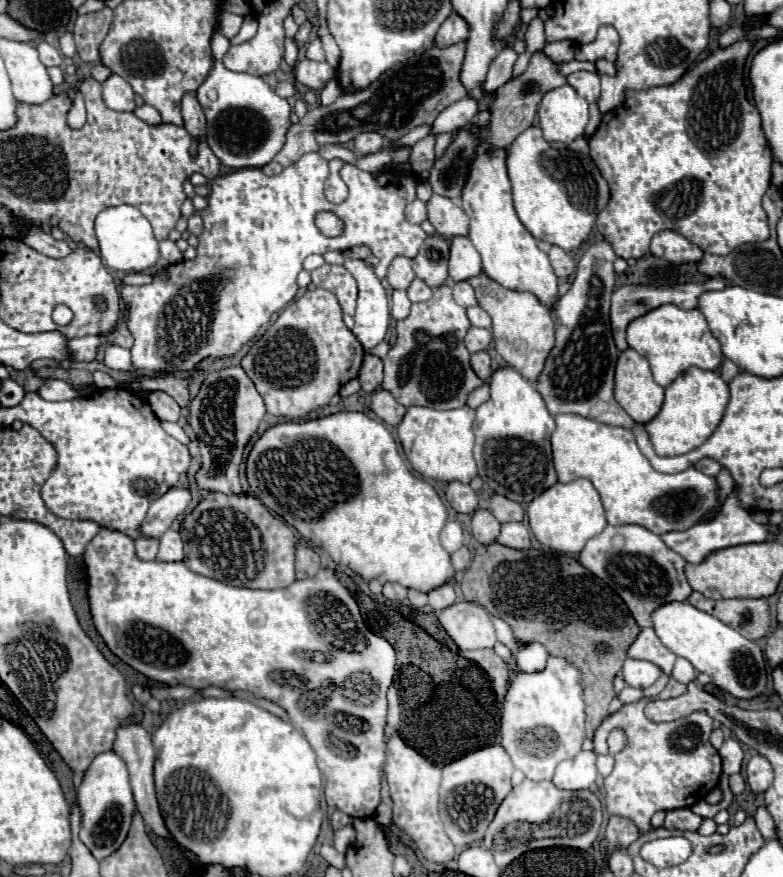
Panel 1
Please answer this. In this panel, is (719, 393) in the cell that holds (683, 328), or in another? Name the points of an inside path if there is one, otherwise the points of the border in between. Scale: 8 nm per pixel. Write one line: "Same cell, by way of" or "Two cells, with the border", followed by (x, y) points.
Two cells, with the border (665, 388), (668, 388), (684, 371), (687, 371), (690, 367), (693, 366), (699, 367), (700, 369), (718, 371)

